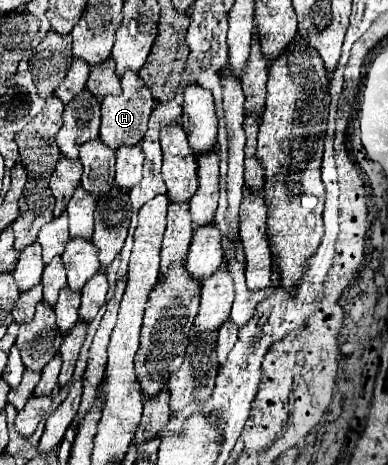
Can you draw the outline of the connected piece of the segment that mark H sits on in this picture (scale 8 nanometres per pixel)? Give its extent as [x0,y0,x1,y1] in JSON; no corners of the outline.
[100,70,156,150]

